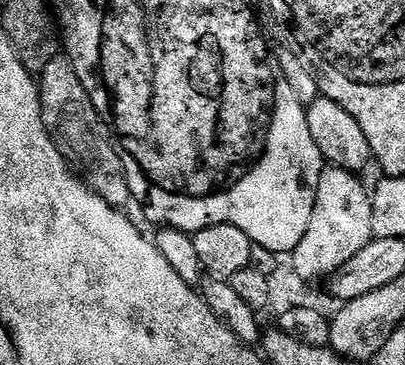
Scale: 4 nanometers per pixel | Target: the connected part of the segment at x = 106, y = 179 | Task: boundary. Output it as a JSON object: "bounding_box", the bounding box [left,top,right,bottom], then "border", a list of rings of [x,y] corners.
{"bounding_box":[38,56,133,211],"border":[[[60,56],[51,61],[41,72],[38,83],[43,119],[63,159],[94,194],[102,196],[116,210],[126,211],[133,199],[120,147],[113,137],[112,127],[93,104],[89,92],[85,92],[85,84],[81,84],[70,58]]]}

